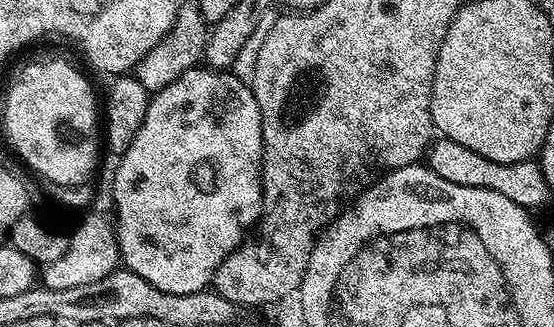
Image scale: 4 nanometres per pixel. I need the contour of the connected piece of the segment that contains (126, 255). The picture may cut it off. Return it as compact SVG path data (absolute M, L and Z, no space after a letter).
M203 65L190 67L185 73L181 73L181 77L177 81L173 81L173 85L169 85L165 89L154 92L150 96L147 104L147 112L145 113L145 121L141 121L141 129L137 129L137 137L133 137L133 141L129 145L129 149L125 149L119 156L119 164L115 167L115 176L111 179L111 199L115 202L115 215L113 214L113 223L117 228L119 236L119 258L122 266L128 271L137 273L137 277L145 277L145 281L149 281L149 285L157 285L157 289L161 289L165 293L193 293L200 290L204 286L203 283L203 259L210 265L218 264L219 260L229 257L229 253L236 251L245 238L245 233L250 232L255 224L259 221L259 216L263 214L263 122L261 121L261 109L257 105L257 97L251 92L250 86L242 83L241 80L227 71L213 71Z

